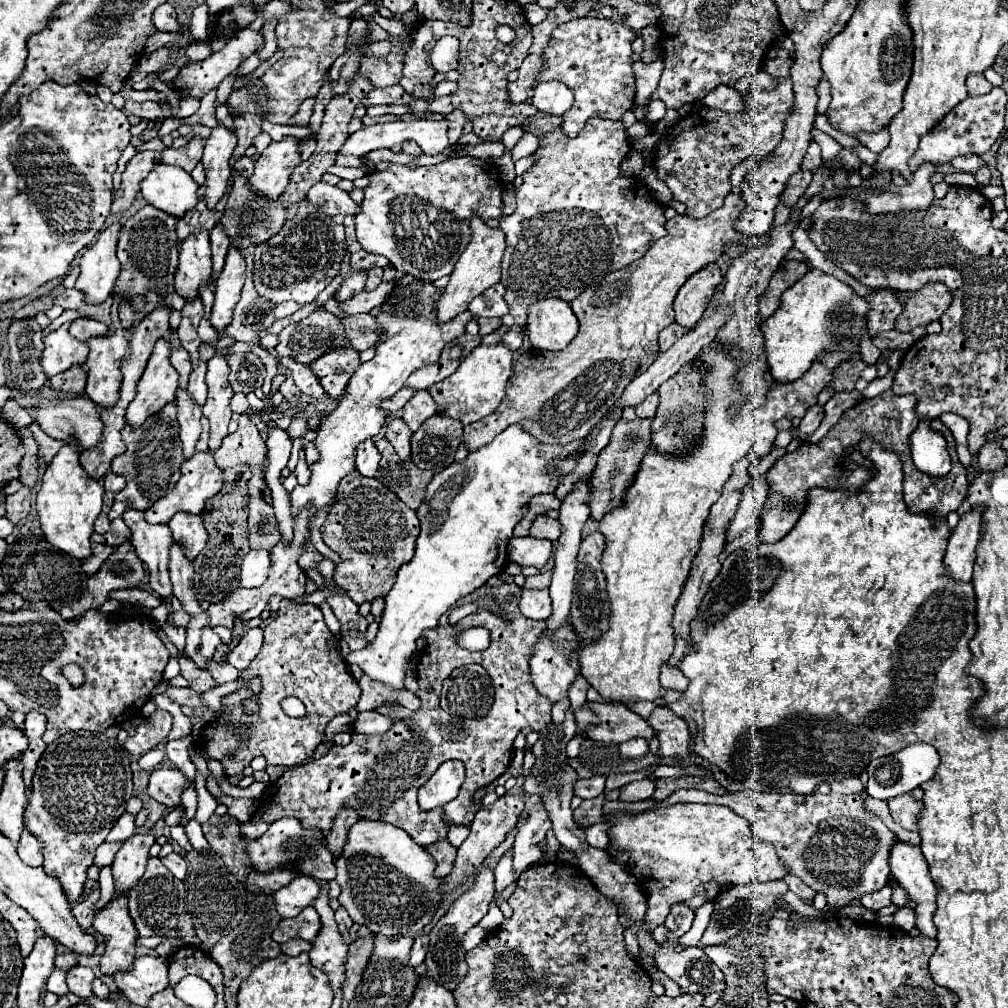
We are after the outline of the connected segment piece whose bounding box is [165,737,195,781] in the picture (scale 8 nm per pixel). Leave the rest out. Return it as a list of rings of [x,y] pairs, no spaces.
[[[183,737],[183,739],[177,739],[177,741],[169,741],[167,747],[165,747],[165,753],[167,753],[169,761],[171,761],[181,773],[187,773],[187,777],[193,781],[193,779],[195,779],[195,765],[191,763],[189,753],[187,753],[189,743],[193,743],[193,737]]]

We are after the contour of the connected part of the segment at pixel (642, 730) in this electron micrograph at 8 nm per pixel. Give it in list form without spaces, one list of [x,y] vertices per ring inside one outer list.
[[[587,703],[595,715],[601,719],[597,727],[589,729],[589,739],[605,743],[623,743],[629,739],[643,737],[647,743],[655,737],[655,729],[637,713],[629,711],[625,705],[613,703]]]

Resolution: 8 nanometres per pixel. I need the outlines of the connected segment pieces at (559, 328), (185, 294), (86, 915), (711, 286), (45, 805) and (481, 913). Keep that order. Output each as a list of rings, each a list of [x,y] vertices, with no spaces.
[[[541,299],[529,305],[527,335],[535,349],[561,351],[577,335],[579,323],[563,299]]]
[[[201,231],[199,235],[191,235],[181,243],[175,289],[183,299],[193,301],[199,297],[199,285],[203,285],[203,281],[211,281],[211,277],[209,231]]]
[[[93,887],[91,889],[91,895],[83,901],[83,903],[77,903],[73,909],[71,909],[71,915],[79,921],[79,927],[81,929],[89,929],[91,927],[91,923],[93,923],[93,917],[95,917],[95,913],[93,913],[93,903],[95,901],[99,901],[99,887]]]
[[[715,263],[691,275],[691,279],[687,279],[687,285],[683,285],[675,297],[675,323],[683,325],[685,329],[693,329],[721,281],[721,269]]]
[[[65,733],[45,749],[33,775],[25,823],[43,845],[45,873],[59,879],[69,903],[81,899],[95,849],[105,841],[111,825],[125,811],[131,791],[129,755],[115,739],[103,733]]]
[[[481,869],[481,873],[477,873],[477,877],[475,877],[475,885],[453,903],[449,913],[445,917],[441,917],[429,933],[431,945],[429,945],[427,957],[423,961],[425,973],[449,991],[455,991],[459,981],[463,981],[463,977],[467,975],[467,963],[463,961],[463,957],[467,953],[463,949],[463,935],[487,915],[487,905],[489,905],[491,897],[493,897],[493,871]]]

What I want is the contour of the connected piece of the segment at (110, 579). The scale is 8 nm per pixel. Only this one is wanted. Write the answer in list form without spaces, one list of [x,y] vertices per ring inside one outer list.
[[[123,543],[101,565],[99,573],[89,579],[89,587],[79,601],[71,605],[53,605],[53,609],[59,611],[67,621],[77,619],[77,615],[83,615],[87,609],[101,609],[111,591],[137,587],[141,581],[145,581],[145,575],[147,571],[143,563],[139,563],[131,543]]]

